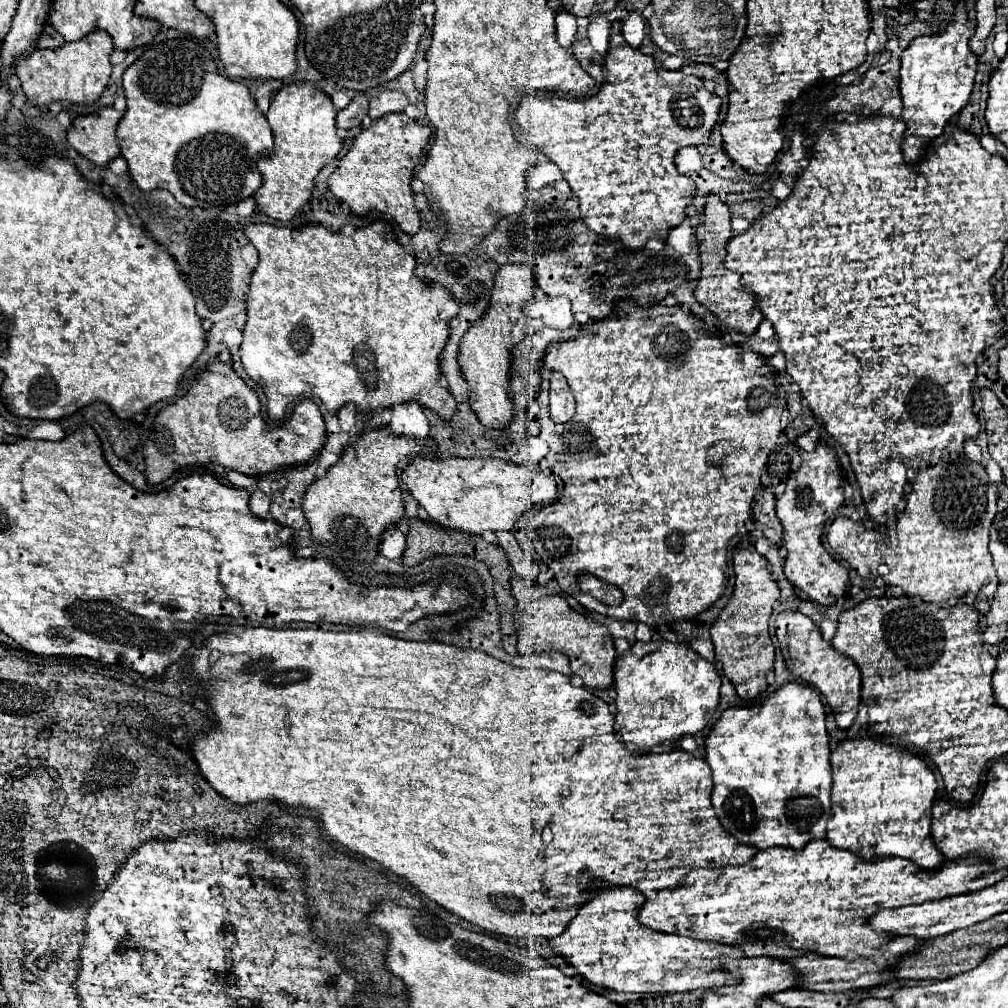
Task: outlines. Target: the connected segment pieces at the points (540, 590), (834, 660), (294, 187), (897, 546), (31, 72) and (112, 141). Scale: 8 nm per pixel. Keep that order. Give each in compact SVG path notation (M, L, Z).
M513 577L511 579L513 597L517 599L515 609L515 629L517 629L517 649L521 655L545 649L559 649L567 653L571 669L579 675L589 689L607 689L613 683L613 665L617 651L613 647L613 637L603 623L587 619L585 615L573 611L567 601L553 593L549 587L539 585L537 581Z
M799 611L781 613L775 621L775 635L777 635L779 647L781 647L781 653L785 657L789 671L801 681L819 689L819 693L827 699L829 707L833 707L839 729L849 729L853 719L857 717L857 709L861 703L861 697L859 697L861 695L861 671L855 665L855 661L835 651L833 645L821 637L821 631L813 623L813 619Z
M311 81L283 85L273 95L267 119L273 129L275 151L271 157L265 157L257 163L263 175L263 185L255 193L257 211L279 221L289 221L303 209L303 205L311 199L317 173L323 165L333 161L343 147L341 139L337 137L335 115L337 109L333 101Z
M963 453L941 459L935 465L919 469L915 481L911 483L911 493L907 495L907 507L897 517L893 529L865 529L863 523L851 521L849 517L837 517L829 531L827 541L831 549L841 555L851 569L861 577L883 577L889 585L899 585L907 595L917 595L927 603L949 603L951 599L965 593L985 593L989 599L999 587L999 579L991 561L989 545L989 527L997 513L997 485L989 481L985 467L969 461Z
M95 29L83 39L73 43L63 43L57 49L33 49L27 55L15 59L17 77L33 105L49 105L51 101L69 101L73 105L91 105L99 99L107 87L111 75L109 55L113 51L113 41L107 31Z
M101 107L95 113L79 115L67 131L67 141L95 165L107 165L119 155L115 129L121 117L123 115L113 107Z

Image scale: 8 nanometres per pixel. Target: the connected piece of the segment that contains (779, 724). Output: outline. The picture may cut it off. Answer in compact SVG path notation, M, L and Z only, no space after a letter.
M785 683L781 685L769 699L765 699L759 705L749 705L749 707L729 707L723 711L723 715L715 721L711 733L705 739L705 759L713 771L713 809L721 821L721 825L733 835L737 837L737 841L745 843L745 845L755 845L759 849L767 849L767 847L793 847L793 849L803 849L811 839L815 837L823 837L825 835L825 825L827 819L831 815L831 785L833 785L833 777L831 777L831 763L829 763L829 735L825 729L825 709L821 703L819 693L803 683Z

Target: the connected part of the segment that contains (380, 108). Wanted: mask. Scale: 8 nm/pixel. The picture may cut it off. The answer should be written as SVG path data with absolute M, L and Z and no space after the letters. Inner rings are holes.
M379 91L375 97L371 97L371 103L369 103L369 117L371 119L377 119L381 115L387 115L387 113L395 113L395 111L403 111L405 105L407 105L407 97L399 91Z

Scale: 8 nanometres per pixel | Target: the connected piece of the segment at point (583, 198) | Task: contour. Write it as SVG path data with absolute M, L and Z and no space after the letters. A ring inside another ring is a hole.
M613 21L611 25L605 69L607 77L599 93L593 97L585 101L571 101L553 95L527 95L515 115L529 143L561 169L563 177L577 193L585 225L599 235L619 237L625 247L637 249L651 237L665 241L669 229L677 227L687 217L685 209L693 201L695 183L693 179L677 173L673 159L683 145L707 143L705 135L717 123L721 99L707 91L701 79L685 75L683 71L669 71L653 57L633 49L623 39L619 21Z

